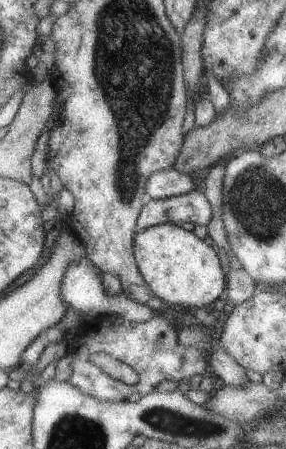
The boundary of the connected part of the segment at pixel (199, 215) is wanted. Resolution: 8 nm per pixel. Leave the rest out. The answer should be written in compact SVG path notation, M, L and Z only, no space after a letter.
M193 190L183 195L149 200L141 207L139 217L135 221L135 232L167 222L206 226L209 221L211 205L203 192Z

